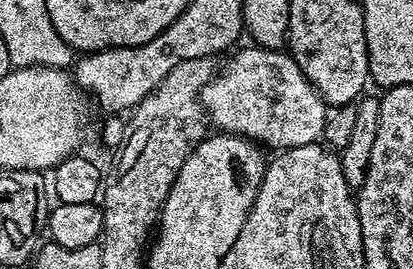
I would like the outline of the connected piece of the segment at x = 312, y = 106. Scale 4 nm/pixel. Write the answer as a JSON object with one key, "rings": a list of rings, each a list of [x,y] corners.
{"rings":[[[249,46],[243,51],[235,50],[229,56],[231,59],[227,61],[226,68],[223,71],[221,68],[200,88],[200,102],[207,120],[213,126],[215,123],[219,132],[241,135],[242,138],[266,149],[285,149],[319,142],[322,139],[322,131],[326,128],[328,104],[304,77],[300,65],[296,65],[294,56],[282,49]]]}

